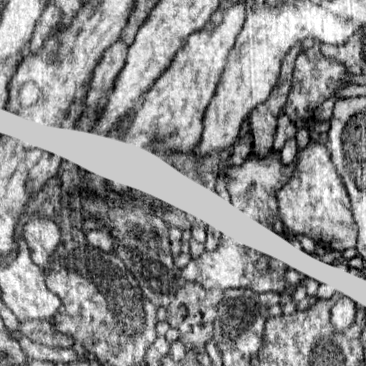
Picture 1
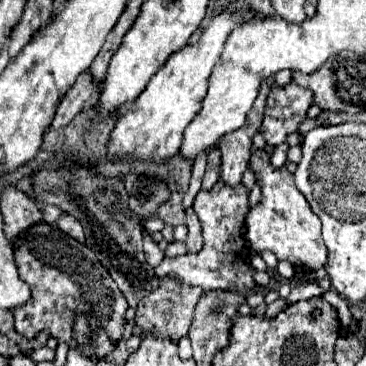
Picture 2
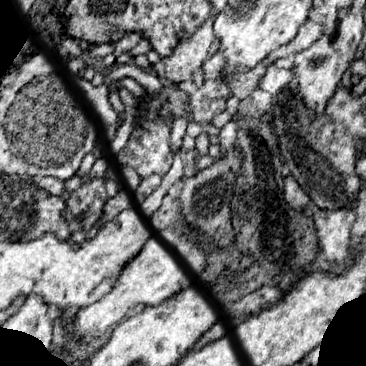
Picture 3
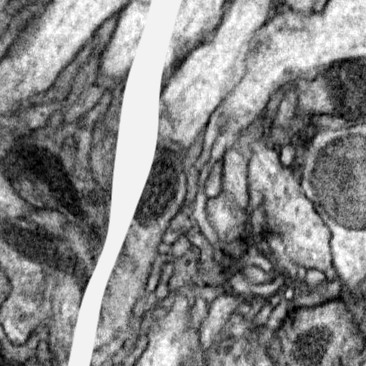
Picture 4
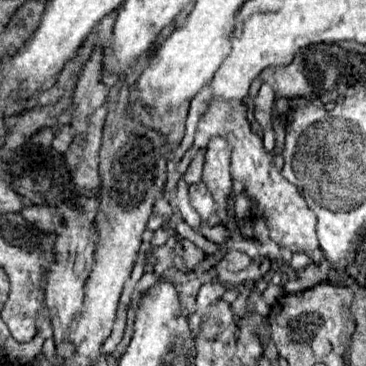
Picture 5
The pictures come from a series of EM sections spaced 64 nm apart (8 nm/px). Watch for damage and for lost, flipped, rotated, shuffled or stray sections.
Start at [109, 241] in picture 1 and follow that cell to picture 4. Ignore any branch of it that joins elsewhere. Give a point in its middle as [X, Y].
[50, 221]

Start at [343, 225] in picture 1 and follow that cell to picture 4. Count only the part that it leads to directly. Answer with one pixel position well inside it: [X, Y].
[296, 234]

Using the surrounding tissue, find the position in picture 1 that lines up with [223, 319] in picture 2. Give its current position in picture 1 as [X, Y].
[250, 319]

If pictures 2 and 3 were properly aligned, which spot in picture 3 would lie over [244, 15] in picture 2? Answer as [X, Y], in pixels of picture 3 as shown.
[82, 312]

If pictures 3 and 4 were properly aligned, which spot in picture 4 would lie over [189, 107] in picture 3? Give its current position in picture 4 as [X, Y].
[203, 273]

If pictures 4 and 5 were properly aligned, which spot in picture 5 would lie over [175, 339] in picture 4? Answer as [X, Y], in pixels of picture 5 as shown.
[163, 327]

